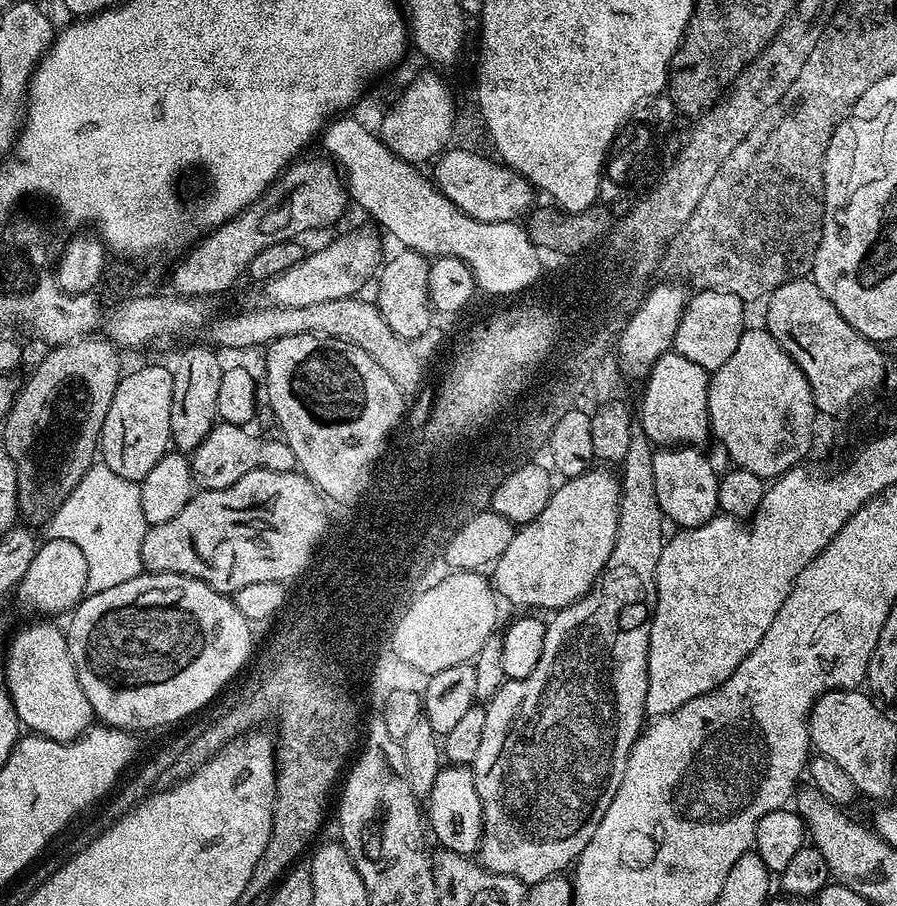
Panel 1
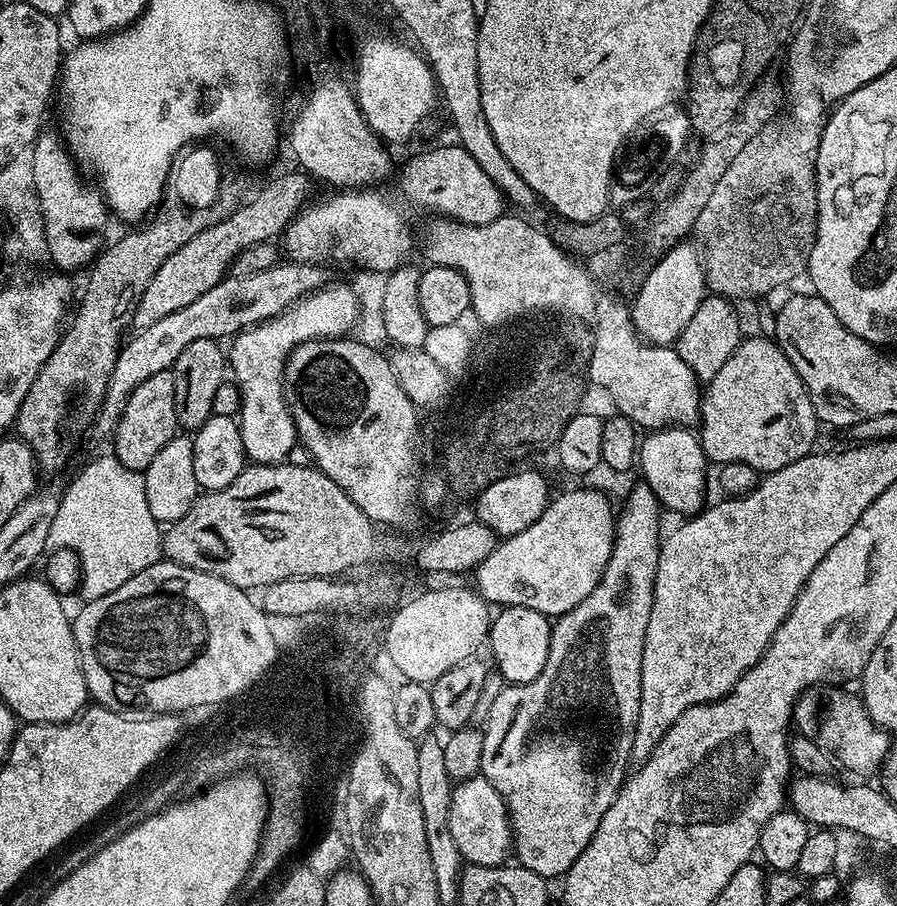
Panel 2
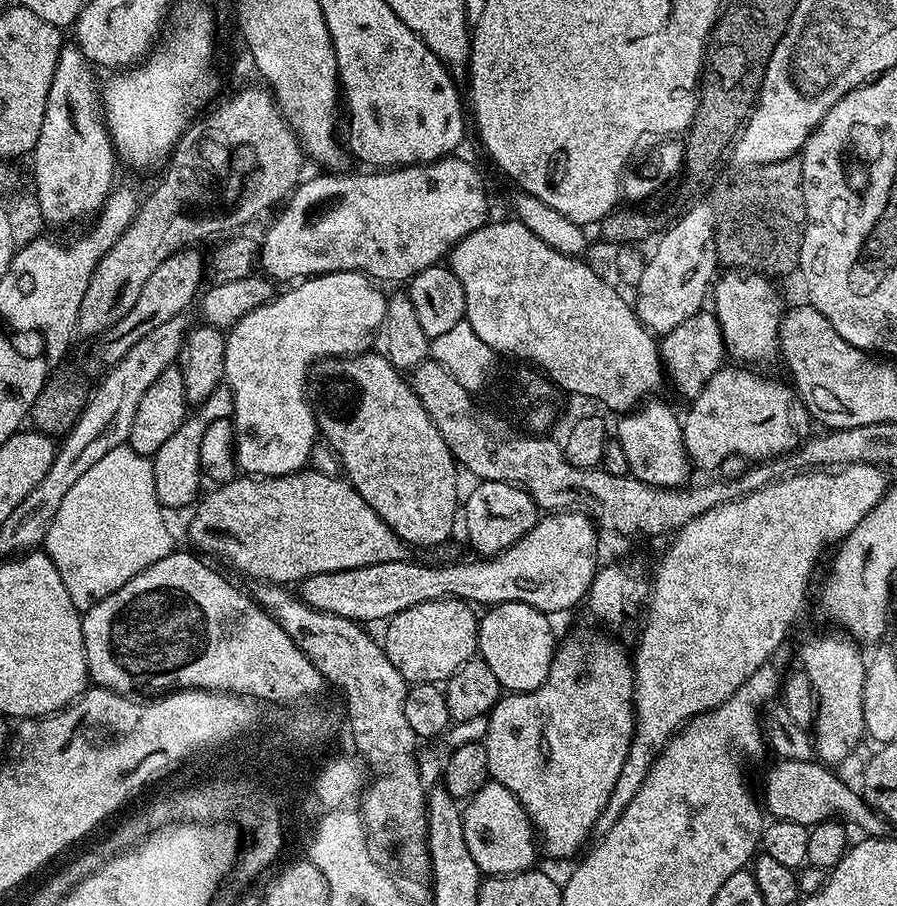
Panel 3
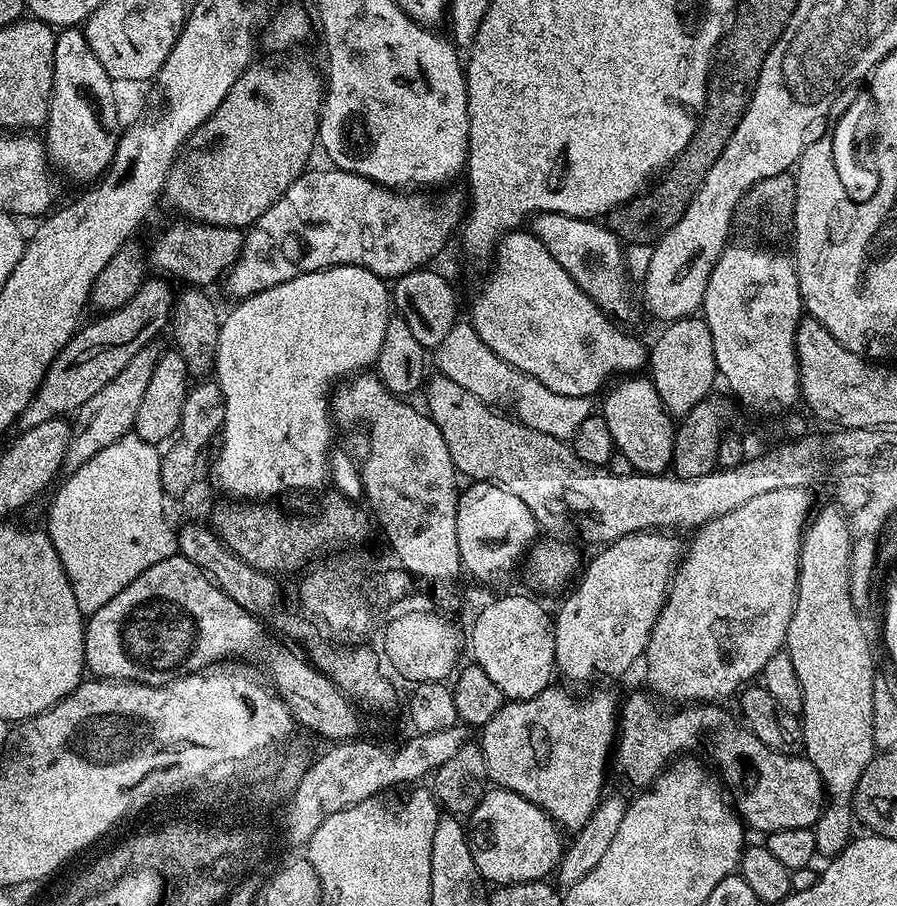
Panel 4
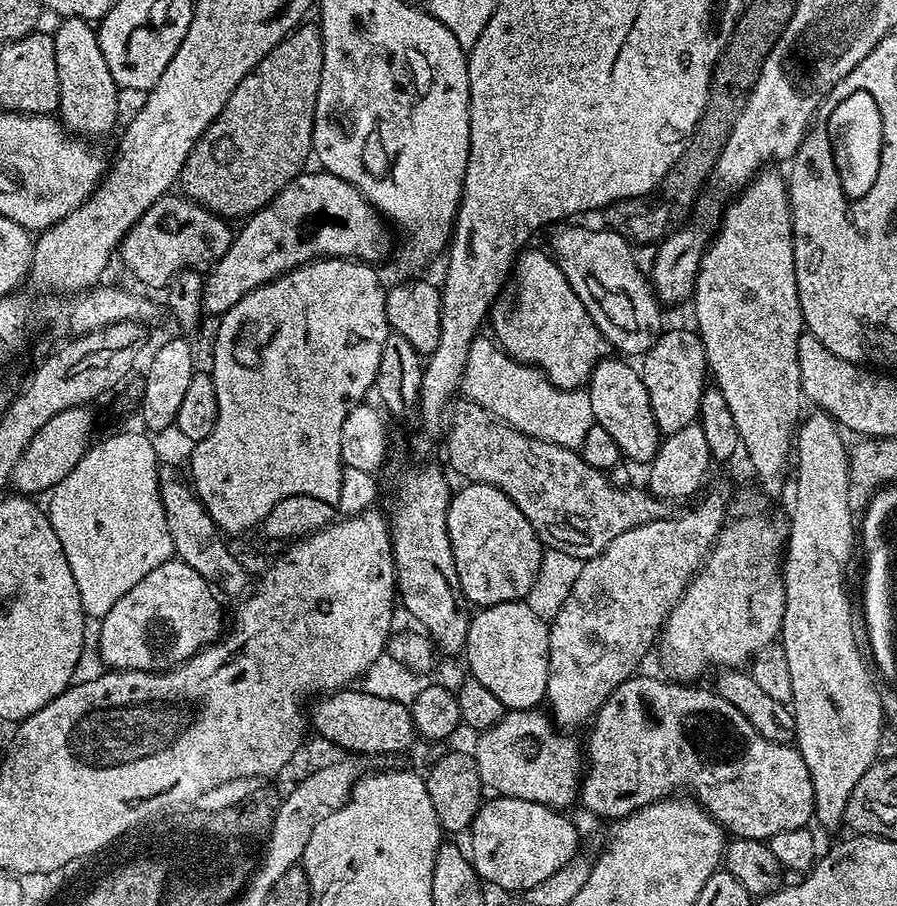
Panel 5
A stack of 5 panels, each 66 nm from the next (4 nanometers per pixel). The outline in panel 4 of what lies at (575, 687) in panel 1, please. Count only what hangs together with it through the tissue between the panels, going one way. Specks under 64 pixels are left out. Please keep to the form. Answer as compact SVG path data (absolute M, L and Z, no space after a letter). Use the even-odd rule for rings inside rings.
M550 686L546 690L542 690L542 694L538 694L537 696L530 698L529 700L513 700L511 702L505 702L505 704L498 710L498 714L494 714L494 718L490 718L490 722L484 725L482 729L482 735L484 735L484 737L479 737L478 743L480 745L480 749L484 752L484 757L486 758L486 770L488 771L489 781L491 781L491 783L495 785L495 787L505 788L506 790L510 790L514 794L518 794L522 798L526 798L530 802L539 804L542 811L544 811L551 820L555 820L557 825L559 825L561 829L567 830L567 828L569 828L569 833L575 834L582 826L586 826L586 822L590 822L590 814L594 814L594 810L599 806L600 801L606 792L606 789L604 789L604 771L606 771L607 768L610 768L610 757L613 755L614 745L616 743L616 737L618 735L618 696L616 700L614 693L607 692L607 690L604 688L593 687L591 690L588 690L593 690L593 692L586 693L585 696L581 698L581 700L575 700L574 697L567 696L567 694L564 693L562 689L556 687L557 686Z

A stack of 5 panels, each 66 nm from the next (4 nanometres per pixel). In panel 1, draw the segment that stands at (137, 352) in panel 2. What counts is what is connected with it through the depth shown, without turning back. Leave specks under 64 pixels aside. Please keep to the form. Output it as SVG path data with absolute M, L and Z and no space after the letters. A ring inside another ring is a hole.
M352 232L329 242L317 252L309 251L303 260L290 270L270 278L264 285L264 296L269 305L277 308L286 306L314 306L314 302L334 302L334 298L346 298L363 293L368 279L377 275L381 267L380 240L372 232L359 236Z

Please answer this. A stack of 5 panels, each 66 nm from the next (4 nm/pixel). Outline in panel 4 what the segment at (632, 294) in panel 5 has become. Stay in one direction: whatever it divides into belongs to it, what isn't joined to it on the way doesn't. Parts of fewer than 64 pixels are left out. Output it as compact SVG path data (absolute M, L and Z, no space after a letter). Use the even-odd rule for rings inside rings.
M537 212L531 217L530 231L546 250L550 250L554 262L558 262L558 266L574 278L576 285L613 320L625 322L635 314L636 304L628 289L630 277L625 245L603 223L582 216Z

